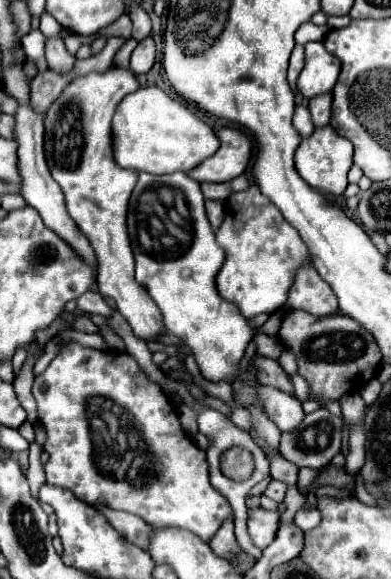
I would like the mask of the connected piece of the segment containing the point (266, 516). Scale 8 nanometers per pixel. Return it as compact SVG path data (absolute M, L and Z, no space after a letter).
M249 507L247 529L253 543L259 549L265 549L275 539L275 531L279 529L279 513L267 511L263 507Z

